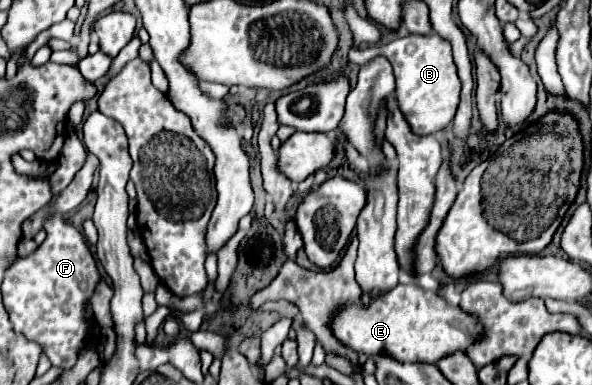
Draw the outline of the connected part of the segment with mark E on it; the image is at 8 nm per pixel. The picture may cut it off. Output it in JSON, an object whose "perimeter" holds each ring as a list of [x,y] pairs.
{"perimeter":[[[398,284],[394,290],[374,300],[370,308],[362,306],[362,300],[342,308],[334,320],[332,330],[342,344],[364,352],[384,352],[400,362],[430,362],[436,364],[454,352],[468,352],[486,330],[474,314],[464,312],[460,306],[450,306],[438,292],[424,290],[416,284]]]}

